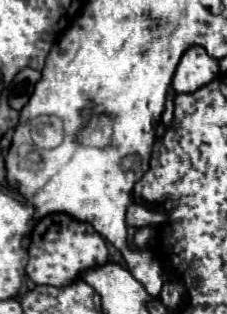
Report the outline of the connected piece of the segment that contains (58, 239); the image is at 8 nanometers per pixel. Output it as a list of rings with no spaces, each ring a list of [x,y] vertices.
[[[50,214],[42,218],[34,228],[34,238],[30,246],[30,258],[26,272],[34,284],[66,286],[80,278],[82,272],[96,268],[108,260],[108,248],[104,238],[88,224],[78,222],[68,214]]]

